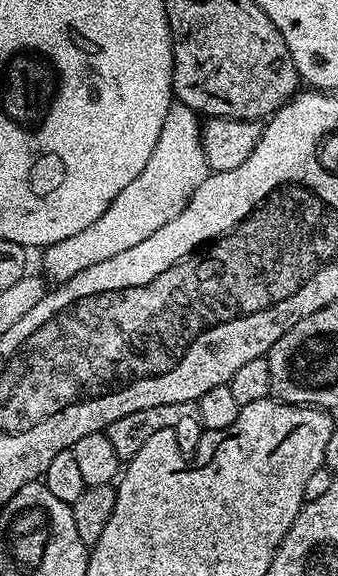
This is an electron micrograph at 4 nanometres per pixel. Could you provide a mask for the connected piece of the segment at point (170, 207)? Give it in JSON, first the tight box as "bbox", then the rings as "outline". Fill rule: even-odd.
{"bbox":[41,102,211,284],"outline":[[[171,102],[168,117],[164,117],[164,129],[160,129],[160,138],[156,140],[156,149],[152,149],[152,157],[148,157],[148,165],[144,165],[144,170],[126,188],[116,193],[112,205],[108,205],[108,209],[104,209],[104,213],[100,213],[100,217],[96,217],[92,225],[80,229],[80,233],[75,233],[72,237],[64,237],[64,241],[56,241],[44,248],[41,252],[41,274],[51,284],[66,283],[76,277],[76,273],[84,273],[84,269],[89,269],[91,265],[100,265],[100,261],[108,261],[108,257],[116,257],[116,253],[124,253],[124,249],[133,249],[134,246],[140,245],[140,241],[152,237],[156,229],[168,227],[180,217],[180,213],[186,211],[186,206],[193,200],[196,189],[202,187],[202,182],[210,174],[211,169],[202,148],[202,123],[198,112],[183,103]]]}

